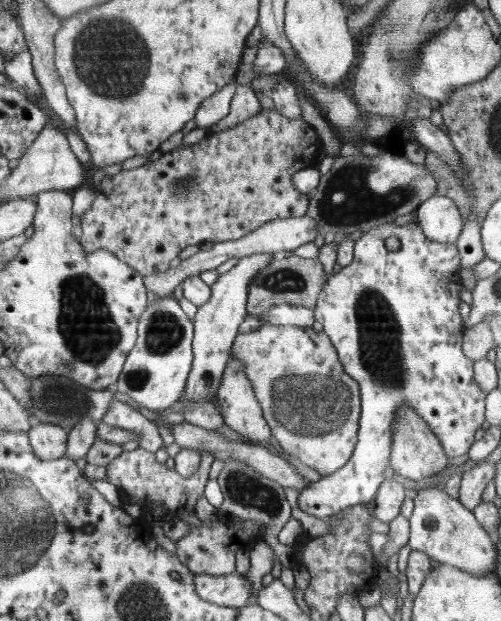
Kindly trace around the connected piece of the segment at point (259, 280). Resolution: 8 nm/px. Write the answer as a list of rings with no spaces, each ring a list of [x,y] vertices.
[[[297,255],[284,258],[278,256],[269,267],[265,267],[249,288],[248,308],[251,315],[264,315],[279,304],[302,305],[315,310],[320,293],[327,284],[328,276],[319,258],[306,259]]]

